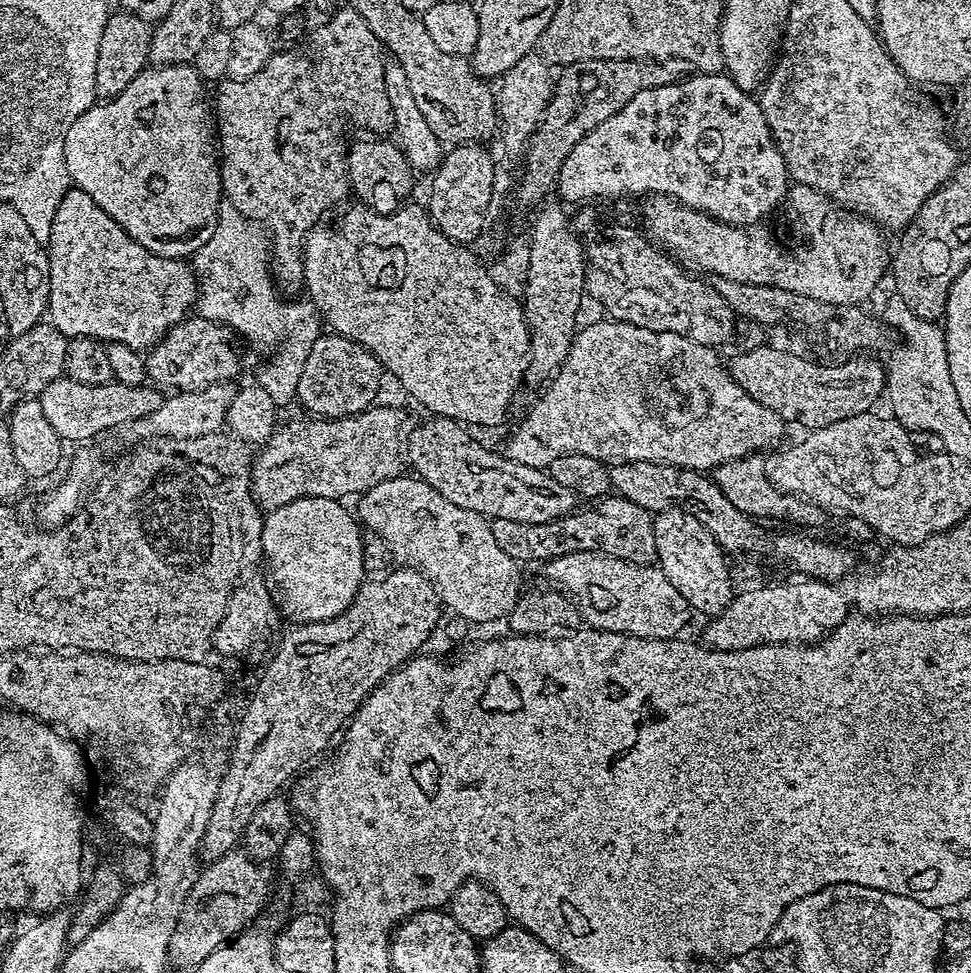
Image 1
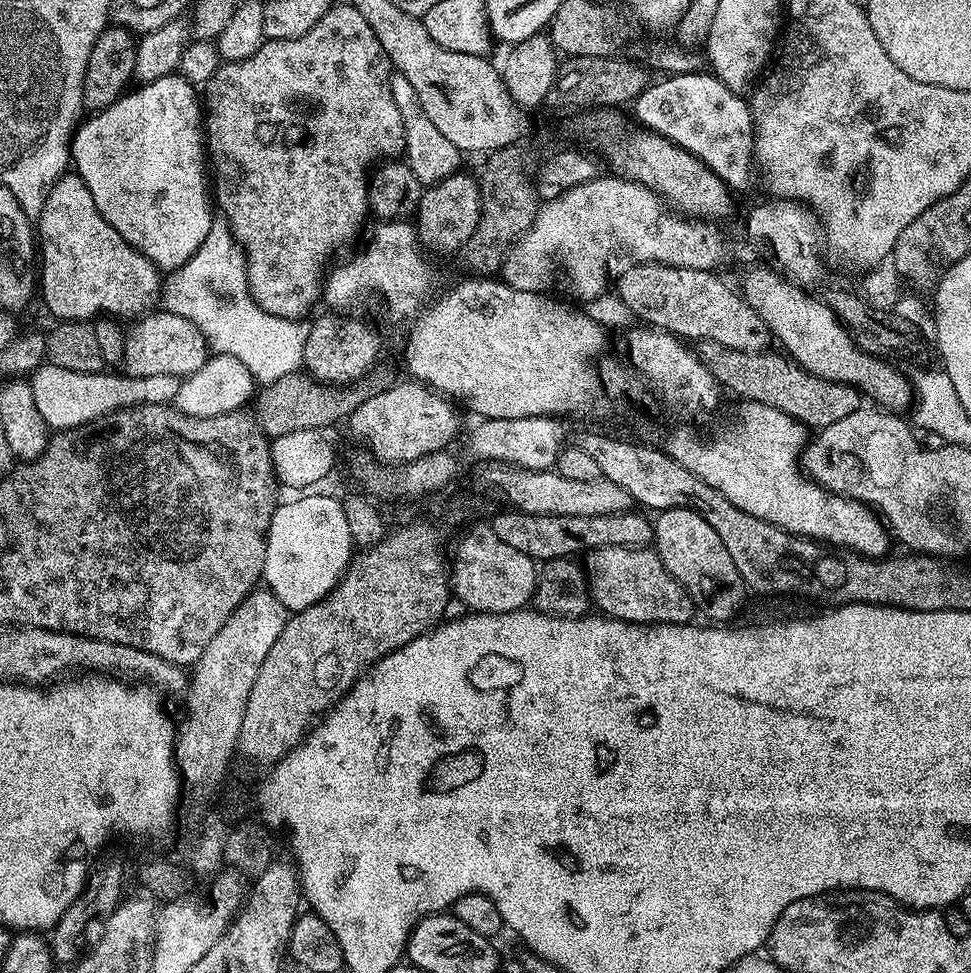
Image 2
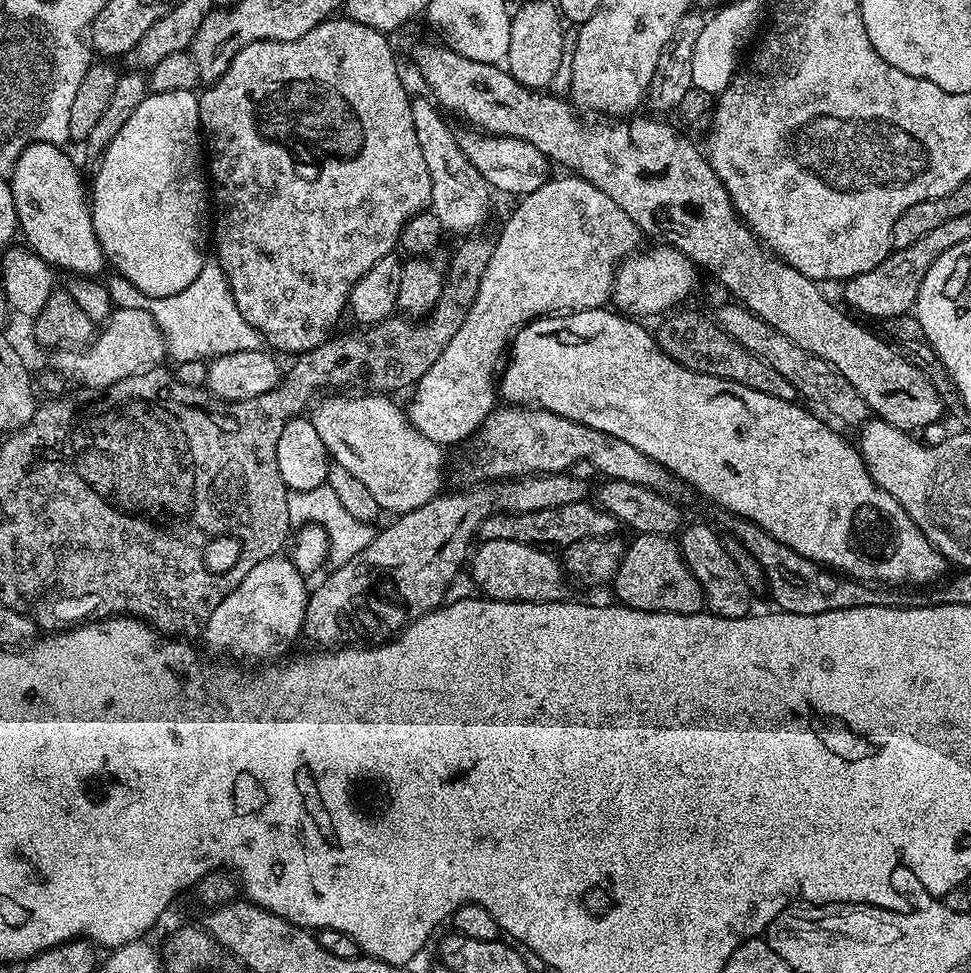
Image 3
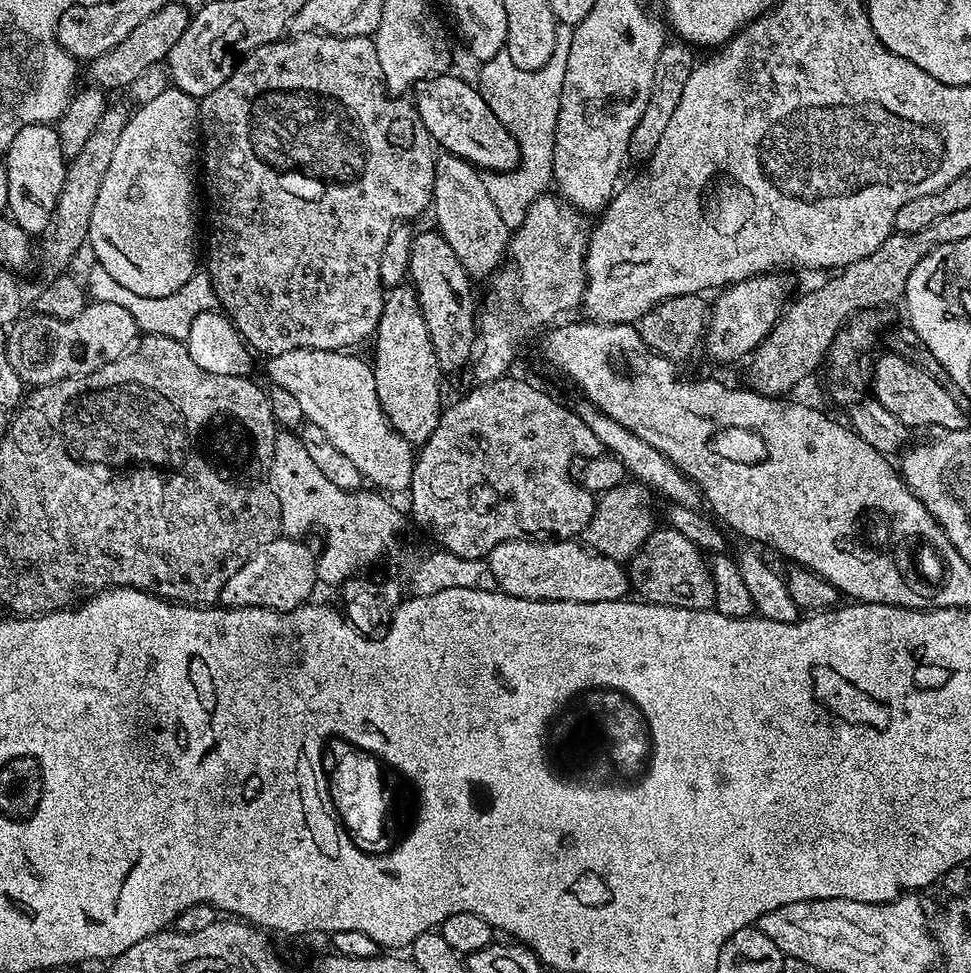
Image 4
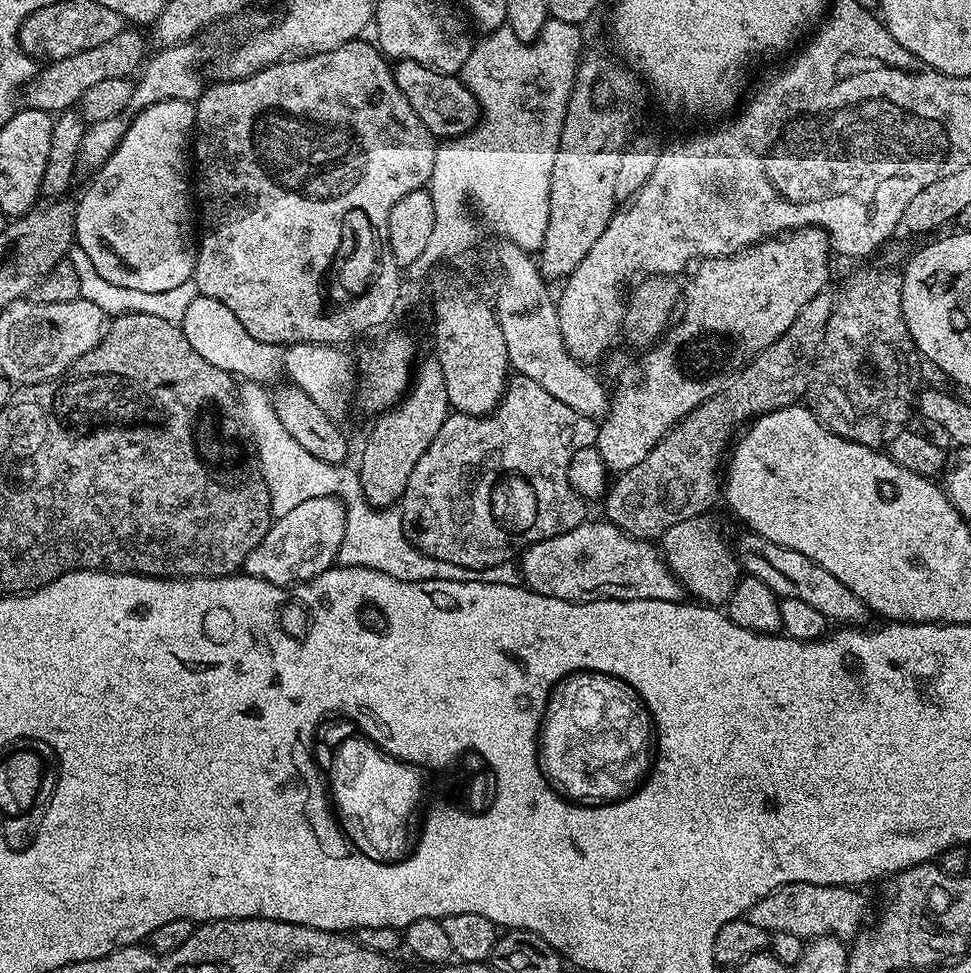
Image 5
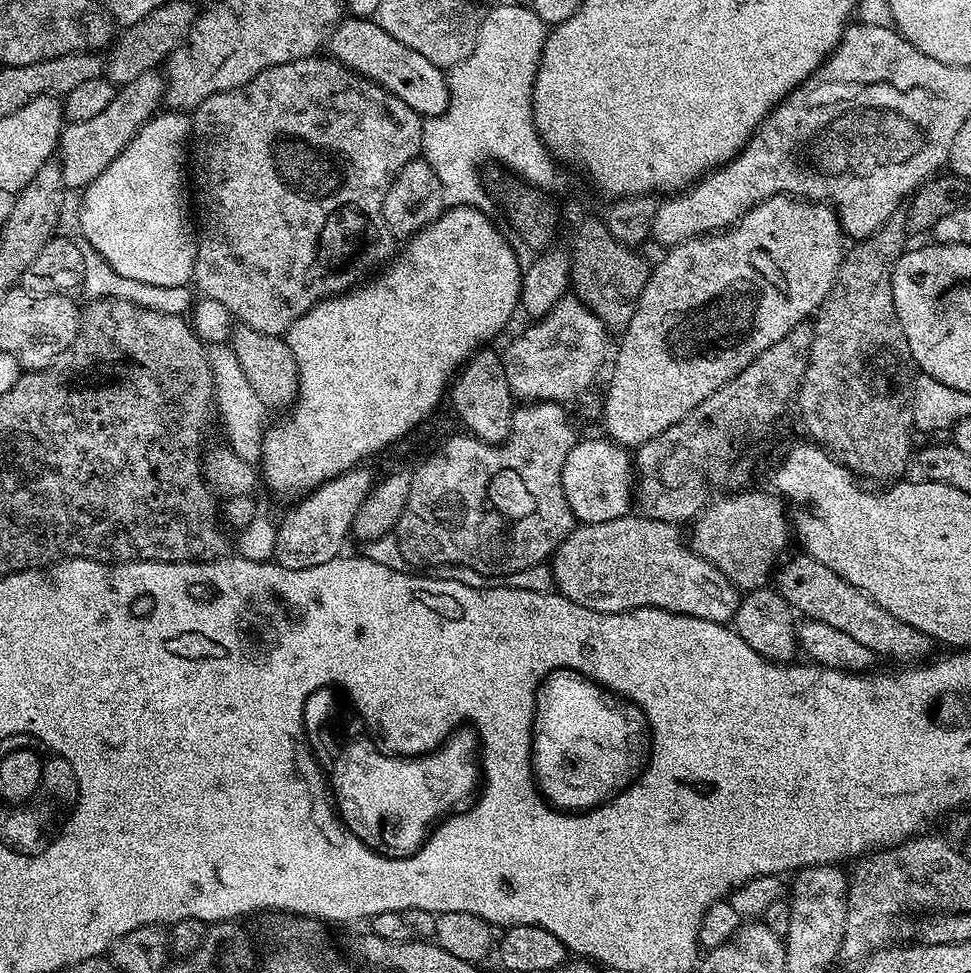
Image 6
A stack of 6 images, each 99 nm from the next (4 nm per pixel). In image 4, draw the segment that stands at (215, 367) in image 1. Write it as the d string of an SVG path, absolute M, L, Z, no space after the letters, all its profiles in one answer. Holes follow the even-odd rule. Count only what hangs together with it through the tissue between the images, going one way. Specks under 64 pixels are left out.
M88 302L69 320L53 316L28 314L7 329L8 357L14 374L25 386L53 384L71 376L85 376L110 360L123 356L137 343L138 329L134 318L114 302Z

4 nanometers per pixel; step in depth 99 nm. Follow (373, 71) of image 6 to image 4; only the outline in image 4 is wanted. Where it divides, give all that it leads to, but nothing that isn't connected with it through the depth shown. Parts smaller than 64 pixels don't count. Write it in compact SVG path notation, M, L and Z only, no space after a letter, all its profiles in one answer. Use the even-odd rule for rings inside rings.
M452 75L432 76L429 80L421 80L416 85L414 103L416 105L416 113L422 118L422 126L426 126L426 130L439 147L440 144L444 147L441 149L445 153L460 156L477 169L485 170L484 168L488 168L487 171L489 173L512 171L520 162L518 142L508 133L506 126L502 126L502 122L498 122L494 110L490 110L490 106L484 100L484 95L480 92L479 87L473 86L471 88L466 81L459 80L458 77Z

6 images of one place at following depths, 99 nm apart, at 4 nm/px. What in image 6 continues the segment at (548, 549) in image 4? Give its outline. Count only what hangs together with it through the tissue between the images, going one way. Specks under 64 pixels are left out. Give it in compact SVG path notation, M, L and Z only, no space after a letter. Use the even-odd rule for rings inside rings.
M629 514L622 518L614 518L610 522L594 522L593 524L580 524L573 527L572 533L567 536L561 544L556 547L555 552L550 557L550 567L552 570L552 583L555 591L561 596L565 596L570 602L578 602L578 606L586 606L595 612L628 612L631 608L661 608L674 614L683 616L693 616L694 618L706 618L706 622L718 622L719 624L728 624L735 617L736 607L740 605L741 593L706 558L702 558L690 547L689 541L680 533L681 529L670 522L661 520L652 520L643 514Z

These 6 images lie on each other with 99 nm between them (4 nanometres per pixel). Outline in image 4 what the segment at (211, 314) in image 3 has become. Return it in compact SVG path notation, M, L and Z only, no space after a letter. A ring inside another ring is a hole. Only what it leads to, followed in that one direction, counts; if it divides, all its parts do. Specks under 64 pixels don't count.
M93 266L88 272L88 280L86 279L86 292L95 302L114 302L114 306L122 306L122 310L128 310L130 318L134 318L141 333L182 341L186 340L190 324L198 314L217 307L212 283L204 270L197 271L186 282L186 286L174 290L174 294L166 294L162 298L146 298L142 294L134 294L134 290L126 290L126 286L118 286L118 282L114 282L114 278L110 278L104 268Z

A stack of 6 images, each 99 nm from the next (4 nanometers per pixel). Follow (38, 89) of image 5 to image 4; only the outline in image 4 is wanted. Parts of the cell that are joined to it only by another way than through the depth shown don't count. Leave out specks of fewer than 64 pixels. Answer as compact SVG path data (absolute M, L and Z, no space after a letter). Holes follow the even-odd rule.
M161 3L155 12L151 12L145 20L138 22L138 26L134 26L134 30L130 30L130 34L126 34L126 38L118 42L118 46L110 46L110 50L98 54L98 58L87 61L87 83L105 90L127 90L130 82L138 78L138 74L142 74L150 66L161 63L167 57L170 46L174 46L174 42L182 38L182 30L186 30L189 19L189 9L184 9L180 4Z

